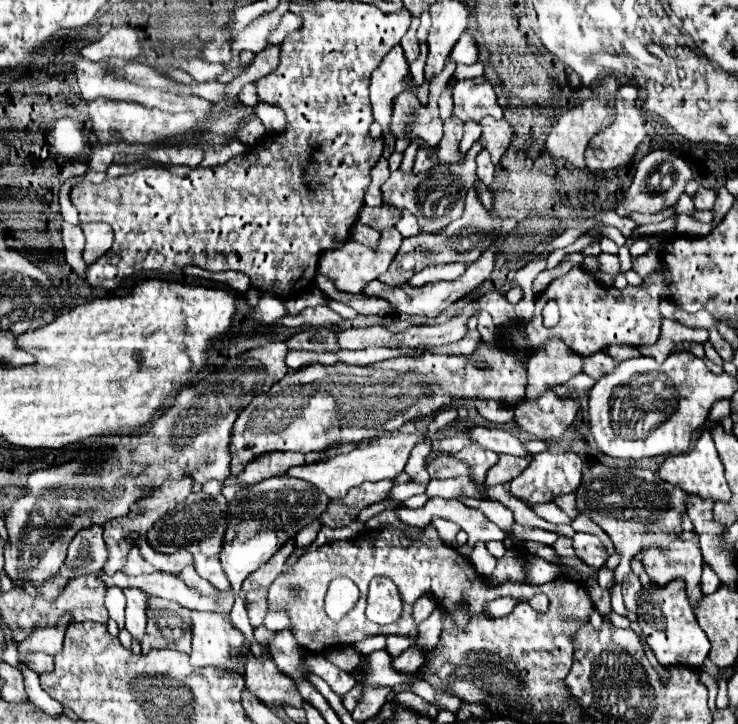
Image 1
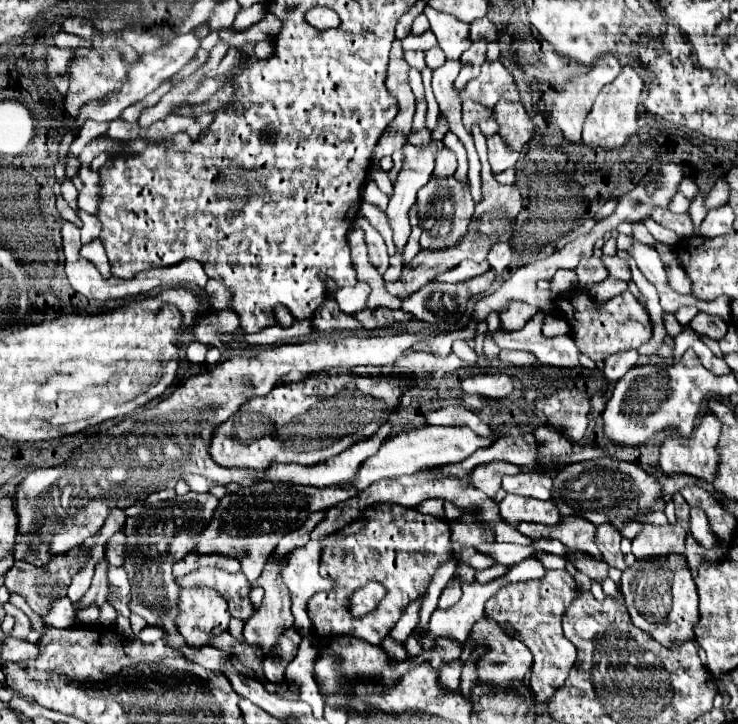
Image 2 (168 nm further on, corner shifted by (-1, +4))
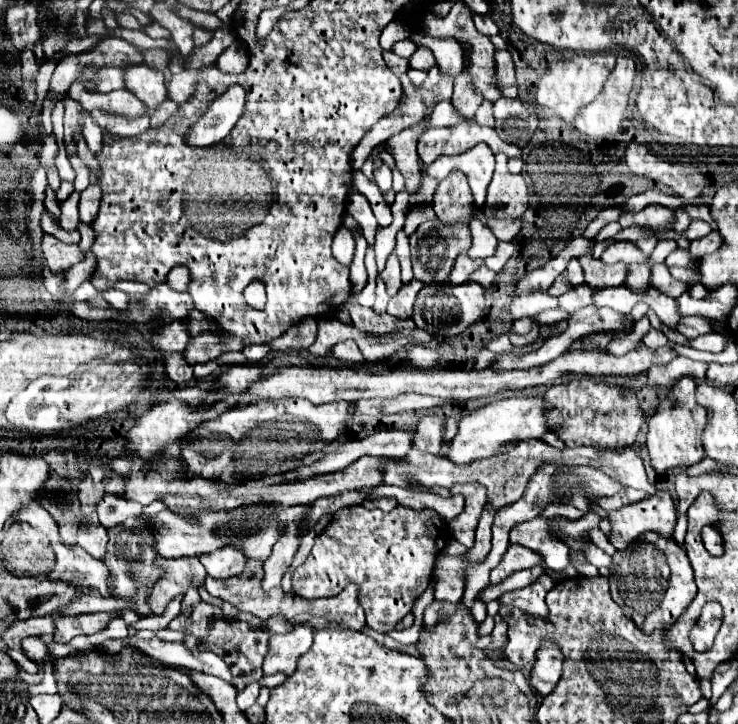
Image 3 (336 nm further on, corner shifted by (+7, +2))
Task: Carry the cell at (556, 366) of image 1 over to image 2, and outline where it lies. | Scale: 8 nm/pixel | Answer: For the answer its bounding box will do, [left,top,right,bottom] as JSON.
[543,314,571,338]

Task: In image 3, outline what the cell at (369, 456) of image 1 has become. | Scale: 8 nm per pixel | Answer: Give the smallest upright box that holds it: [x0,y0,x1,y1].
[449,396,549,464]

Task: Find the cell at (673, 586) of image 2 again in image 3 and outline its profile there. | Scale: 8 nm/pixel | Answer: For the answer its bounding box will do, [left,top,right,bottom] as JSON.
[609,532,697,634]

